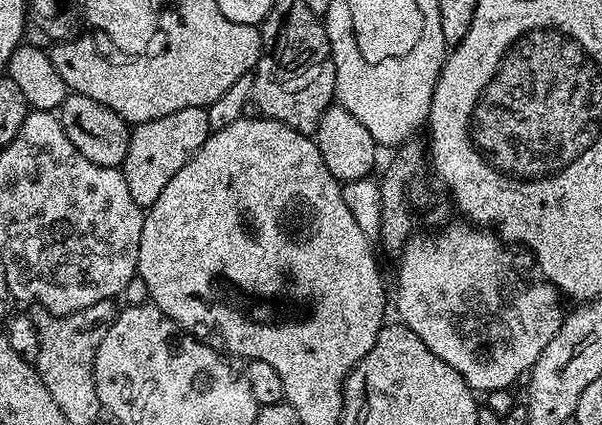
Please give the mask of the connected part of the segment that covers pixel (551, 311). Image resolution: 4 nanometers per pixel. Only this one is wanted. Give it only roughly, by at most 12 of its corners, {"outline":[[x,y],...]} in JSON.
{"outline":[[466,220],[411,234],[398,314],[475,392],[562,327],[532,258]]}

